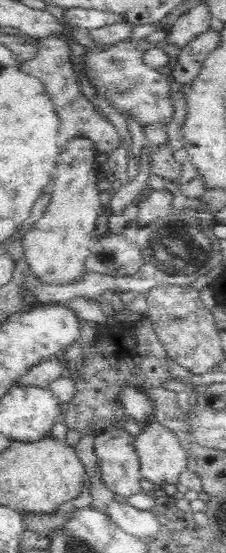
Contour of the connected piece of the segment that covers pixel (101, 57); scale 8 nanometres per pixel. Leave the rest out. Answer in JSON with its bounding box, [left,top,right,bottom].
[86,41,174,127]

